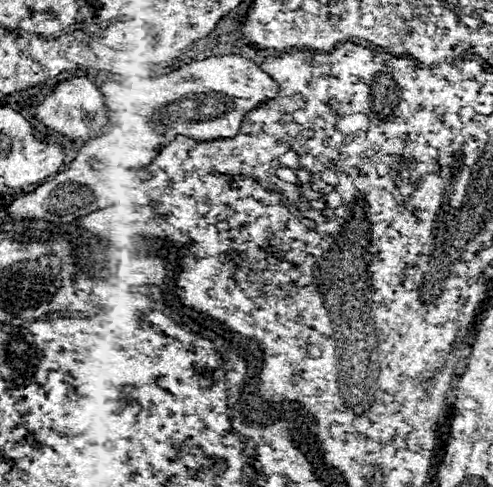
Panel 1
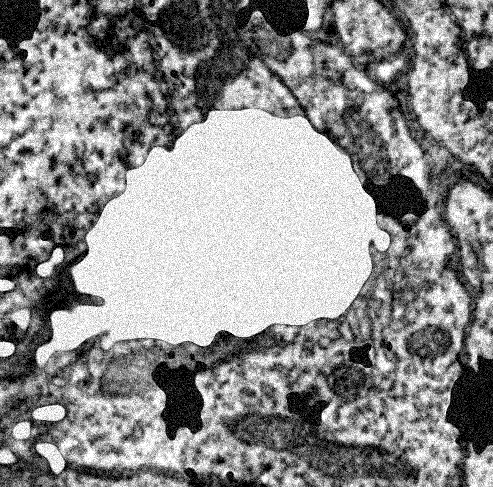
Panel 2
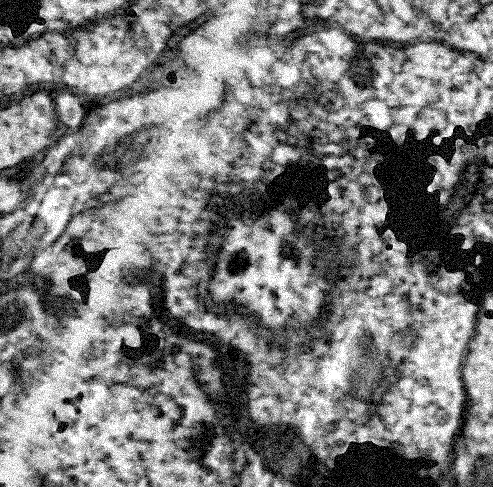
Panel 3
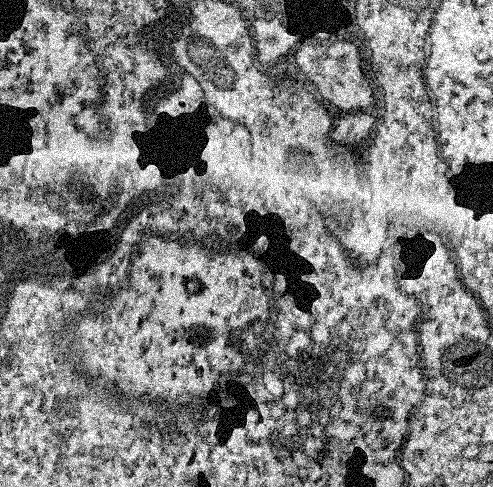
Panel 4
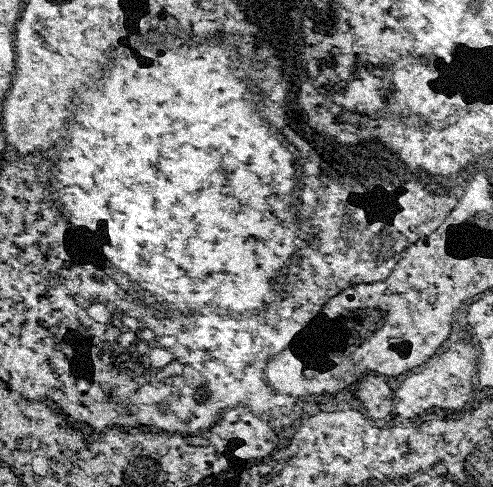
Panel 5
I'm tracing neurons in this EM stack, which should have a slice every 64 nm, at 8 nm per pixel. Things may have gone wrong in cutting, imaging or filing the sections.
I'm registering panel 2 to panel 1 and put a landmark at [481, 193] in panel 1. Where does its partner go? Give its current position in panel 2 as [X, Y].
[346, 456]

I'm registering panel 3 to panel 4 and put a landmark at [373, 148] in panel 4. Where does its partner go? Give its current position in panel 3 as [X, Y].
[85, 89]

